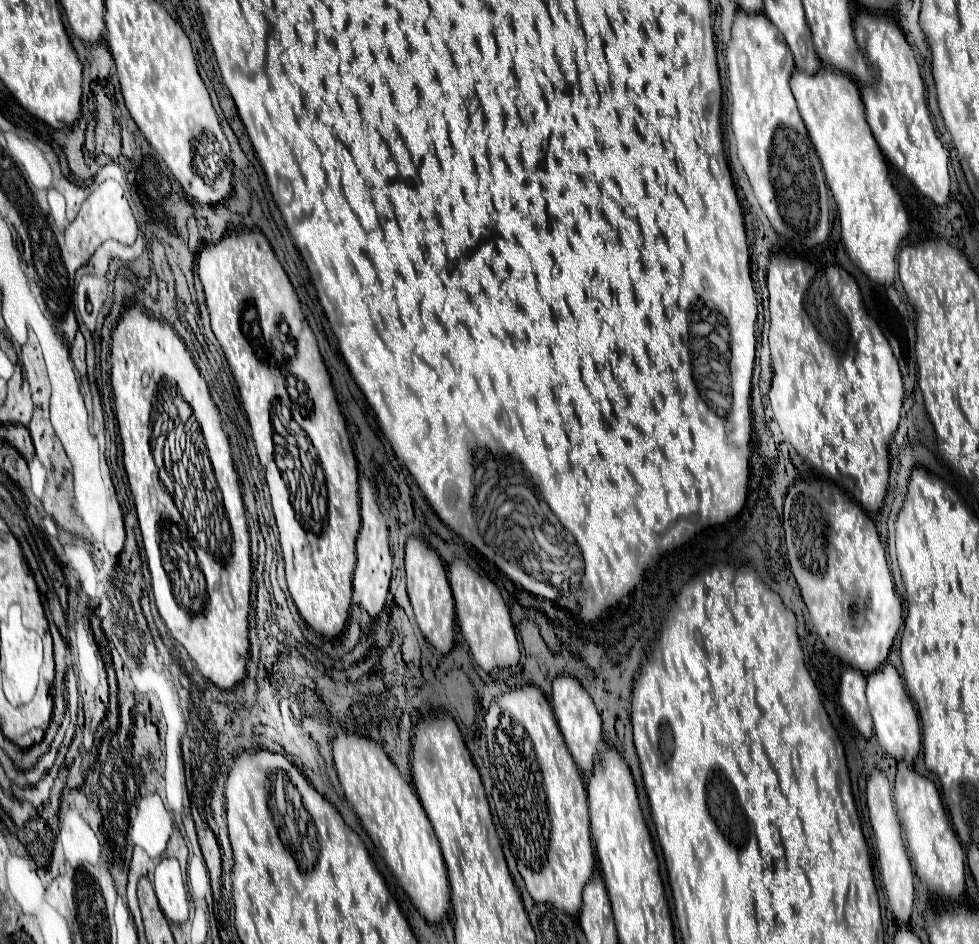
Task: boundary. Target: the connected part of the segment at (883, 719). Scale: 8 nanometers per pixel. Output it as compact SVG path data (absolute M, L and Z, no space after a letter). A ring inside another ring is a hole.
M887 662L877 672L867 676L867 702L881 748L895 760L905 760L911 766L921 750L921 724L907 688L893 664Z

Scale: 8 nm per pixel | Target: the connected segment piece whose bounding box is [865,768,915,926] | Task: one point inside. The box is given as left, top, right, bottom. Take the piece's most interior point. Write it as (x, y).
(897, 875)

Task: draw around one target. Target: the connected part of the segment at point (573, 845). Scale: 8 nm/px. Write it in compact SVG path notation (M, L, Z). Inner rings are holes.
M529 684L511 690L501 698L501 702L501 710L509 714L513 722L525 728L527 736L537 748L537 760L541 760L541 772L545 772L545 800L549 800L549 844L545 844L545 864L517 864L517 868L535 902L553 904L567 914L577 914L581 910L583 886L591 878L595 866L587 790L577 764L565 748L565 740L557 728L551 704L541 688Z

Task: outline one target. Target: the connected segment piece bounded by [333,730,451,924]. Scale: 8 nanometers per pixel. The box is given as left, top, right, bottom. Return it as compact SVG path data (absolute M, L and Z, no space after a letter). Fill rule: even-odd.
M339 730L333 738L333 760L345 798L355 808L377 852L427 922L439 924L451 906L451 888L437 836L415 790L403 780L383 746L371 738Z

